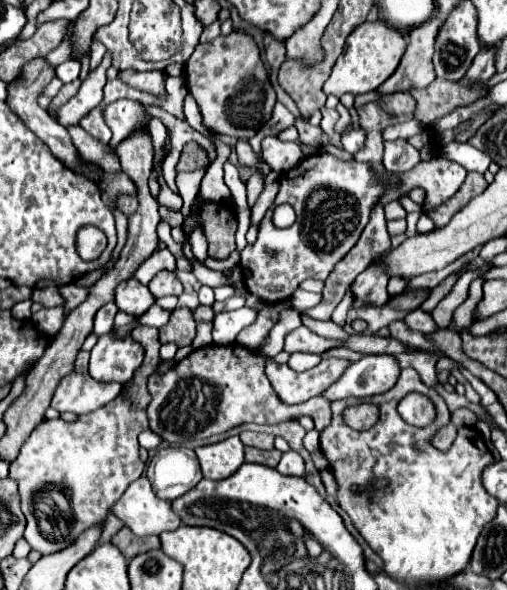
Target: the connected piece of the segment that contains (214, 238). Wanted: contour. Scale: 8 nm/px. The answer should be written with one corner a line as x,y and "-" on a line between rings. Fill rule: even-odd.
207,204
201,214
195,214
195,206
191,216
185,220
187,232
193,230
197,220
203,224
207,242
209,242
209,258
225,260
235,250
235,232
237,220
229,204

